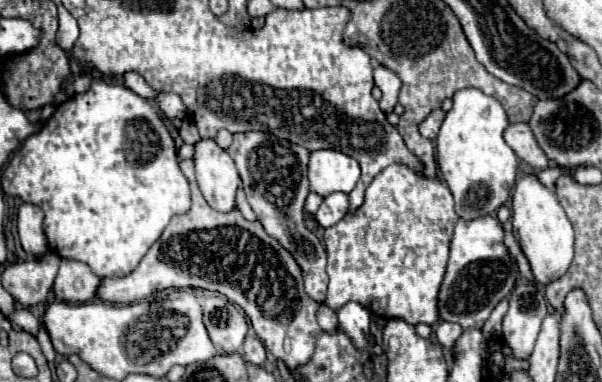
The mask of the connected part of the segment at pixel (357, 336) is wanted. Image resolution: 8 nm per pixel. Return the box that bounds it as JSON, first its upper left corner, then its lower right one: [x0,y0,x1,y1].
[337,301,381,355]

